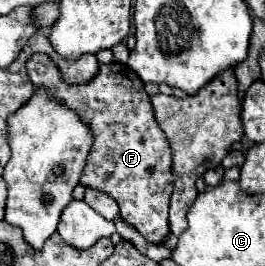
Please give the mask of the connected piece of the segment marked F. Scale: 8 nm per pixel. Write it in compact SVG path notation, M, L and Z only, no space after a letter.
M35 53L27 61L27 73L35 89L41 85L49 89L61 103L77 111L95 135L95 143L81 175L81 185L99 187L111 195L127 225L135 227L149 243L163 243L169 235L167 211L173 193L173 159L169 141L153 117L153 105L143 89L143 81L139 81L129 65L109 63L99 65L99 73L91 81L83 85L67 85L61 79L57 65L43 53Z

